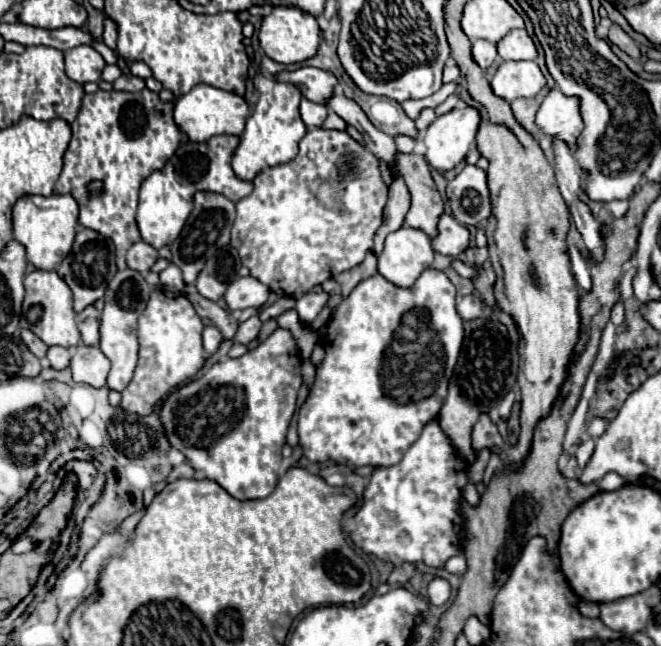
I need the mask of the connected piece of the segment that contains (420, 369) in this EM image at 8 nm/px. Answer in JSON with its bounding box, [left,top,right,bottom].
[298,267,464,467]

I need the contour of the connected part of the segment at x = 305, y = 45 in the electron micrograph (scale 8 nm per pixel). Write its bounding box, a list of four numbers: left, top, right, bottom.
[258,5,320,65]

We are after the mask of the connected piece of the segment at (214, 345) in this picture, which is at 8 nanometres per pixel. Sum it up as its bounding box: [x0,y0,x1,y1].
[202,325,222,353]

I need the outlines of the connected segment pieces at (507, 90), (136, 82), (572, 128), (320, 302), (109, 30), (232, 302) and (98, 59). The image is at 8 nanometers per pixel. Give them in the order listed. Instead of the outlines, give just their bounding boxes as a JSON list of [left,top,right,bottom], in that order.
[[490,61,546,101],[114,75,146,91],[538,89,584,149],[294,291,328,325],[102,17,118,51],[226,277,270,309],[64,45,106,85]]

